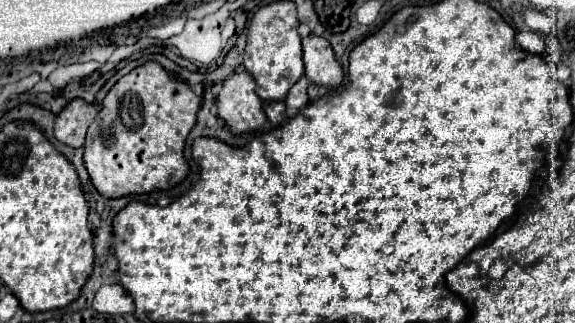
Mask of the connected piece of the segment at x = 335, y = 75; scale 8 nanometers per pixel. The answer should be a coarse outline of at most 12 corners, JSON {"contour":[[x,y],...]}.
{"contour":[[302,38],[306,78],[322,86],[340,86],[344,72],[330,42]]}

